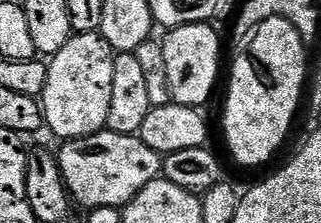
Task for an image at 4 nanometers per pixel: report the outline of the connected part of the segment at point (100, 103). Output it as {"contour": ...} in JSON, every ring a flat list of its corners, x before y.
{"contour":[[74,33,69,41,46,63,46,80,40,96,45,130,51,131,58,141,79,139,106,130,108,105,112,103,112,65,116,52,107,45,101,34]]}

